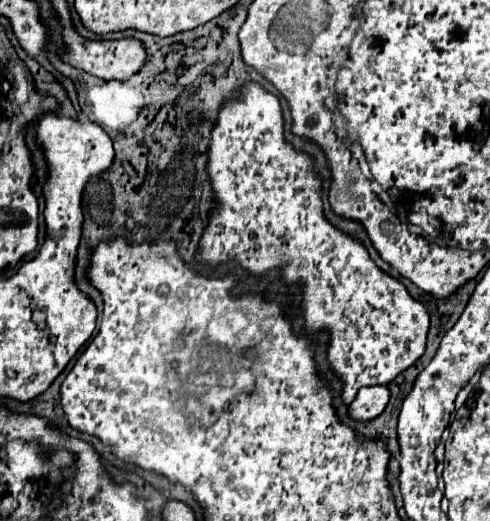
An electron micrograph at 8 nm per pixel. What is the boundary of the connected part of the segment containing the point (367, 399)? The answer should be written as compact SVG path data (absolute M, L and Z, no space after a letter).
M373 386L373 388L361 388L357 398L349 406L349 416L353 420L373 420L377 418L389 402L389 390L385 386Z

